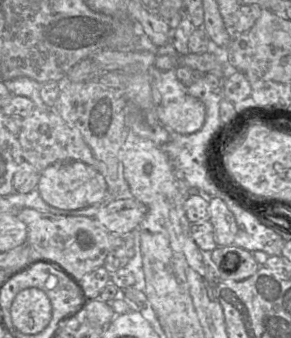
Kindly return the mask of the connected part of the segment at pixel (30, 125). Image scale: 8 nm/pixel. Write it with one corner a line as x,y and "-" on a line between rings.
37,110
24,118
20,132
16,136
21,146
22,162
33,166
38,172
57,162
81,162
100,172
100,161
90,147
54,110

